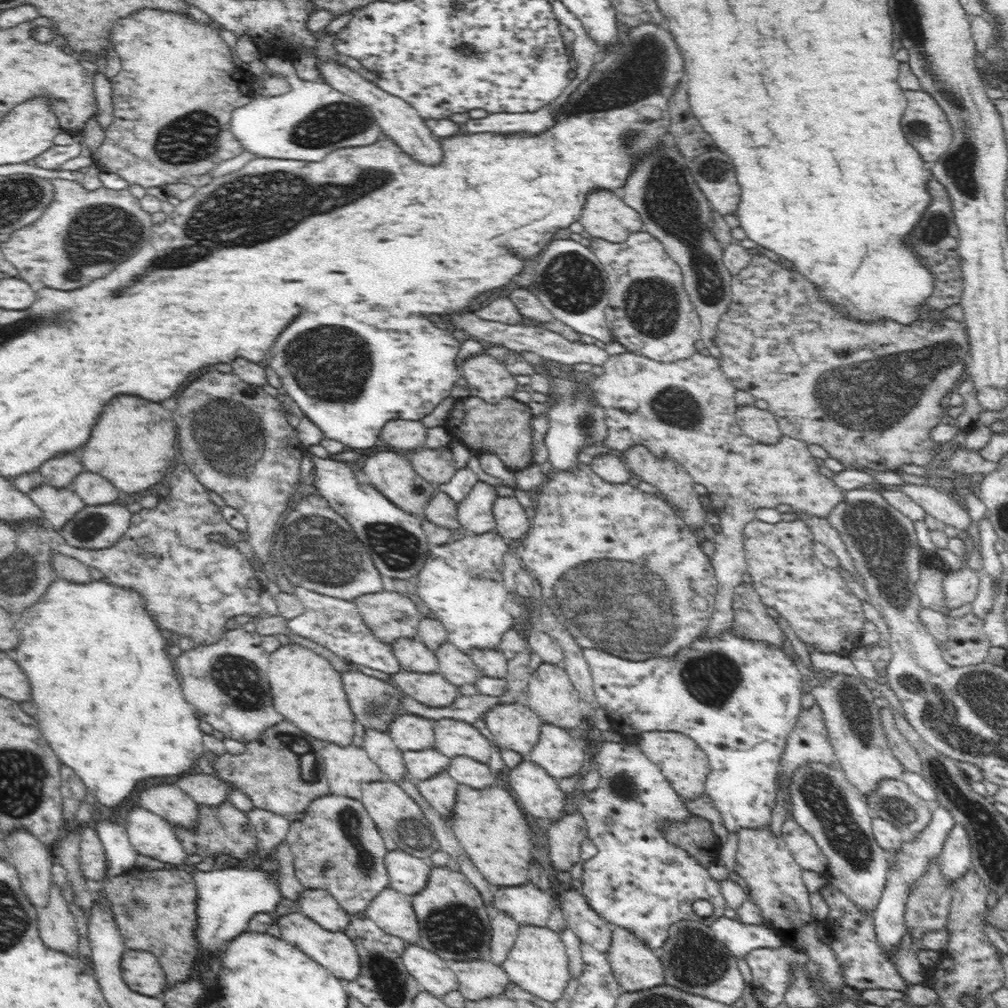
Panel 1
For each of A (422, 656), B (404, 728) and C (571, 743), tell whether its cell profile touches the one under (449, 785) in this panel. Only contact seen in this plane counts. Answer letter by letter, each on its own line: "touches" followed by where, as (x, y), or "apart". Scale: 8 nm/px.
A: apart
B: apart
C: apart

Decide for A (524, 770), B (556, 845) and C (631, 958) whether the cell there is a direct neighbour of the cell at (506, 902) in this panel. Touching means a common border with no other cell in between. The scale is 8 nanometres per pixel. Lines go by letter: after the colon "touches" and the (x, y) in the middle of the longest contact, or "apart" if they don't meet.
A: apart
B: apart
C: apart

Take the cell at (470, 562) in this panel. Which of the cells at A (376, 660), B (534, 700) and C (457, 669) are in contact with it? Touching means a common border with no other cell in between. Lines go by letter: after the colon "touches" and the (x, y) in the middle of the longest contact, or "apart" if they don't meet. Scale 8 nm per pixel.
A: apart
B: apart
C: touches (457, 647)

